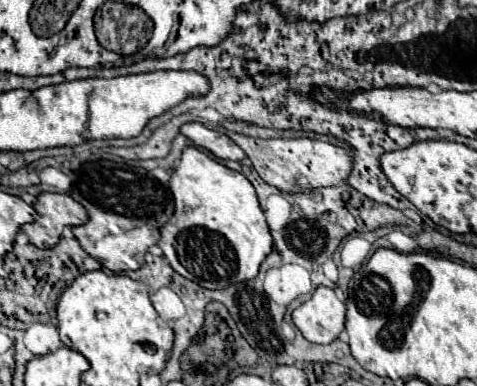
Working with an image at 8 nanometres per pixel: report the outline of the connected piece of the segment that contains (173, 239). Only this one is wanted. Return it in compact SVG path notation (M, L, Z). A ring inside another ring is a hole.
M188 146L182 152L178 168L172 172L170 180L170 190L174 194L176 202L176 212L168 220L166 226L160 230L160 242L158 246L162 248L164 256L168 258L170 266L184 278L200 284L202 288L218 290L236 282L246 282L256 278L258 268L262 260L270 254L272 250L272 236L264 218L264 212L258 204L254 186L246 180L244 174L234 172L226 168L224 164L216 162L196 146Z

